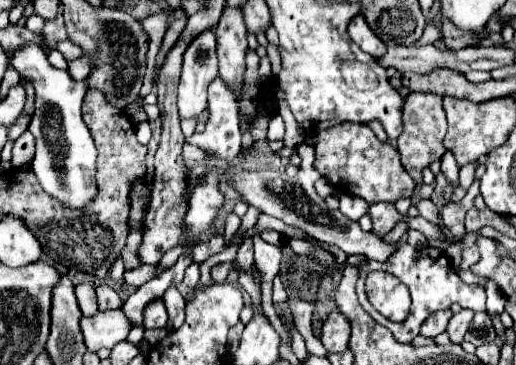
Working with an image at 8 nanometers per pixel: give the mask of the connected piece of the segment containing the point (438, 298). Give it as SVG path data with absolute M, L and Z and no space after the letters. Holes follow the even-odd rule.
M401 241L397 245L397 253L393 253L385 263L377 263L377 261L369 261L367 265L359 265L359 281L357 281L357 295L359 295L359 303L361 307L383 327L387 327L397 341L401 343L411 343L411 339L415 335L419 335L419 327L421 323L435 311L439 309L449 309L453 303L459 303L463 309L471 309L471 311L485 311L485 291L479 285L467 285L461 281L461 277L453 271L449 259L421 259L421 253L417 249L413 249L411 245L405 245L405 241ZM369 271L387 271L391 275L395 275L397 279L401 279L401 283L405 283L411 291L411 313L407 317L407 321L403 323L393 323L389 319L385 319L381 313L377 313L373 309L373 305L367 301L365 295L365 275Z

